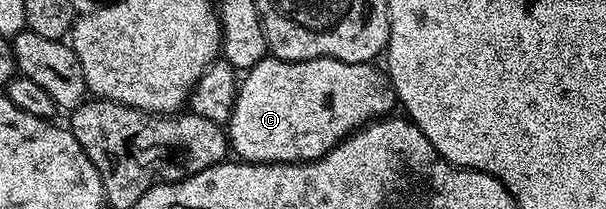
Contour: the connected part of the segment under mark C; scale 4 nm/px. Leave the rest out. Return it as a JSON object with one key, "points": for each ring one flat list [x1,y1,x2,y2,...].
{"points":[[265,58,260,64,254,64,242,77,239,88,239,97,235,103,235,109,229,121,229,148,236,152,238,159,253,164,297,164,309,160,316,160,325,155,330,148,335,148,352,132,388,115,391,107,396,107,397,97,395,87,391,85,391,78,382,67,374,68,374,63,354,64,353,62,341,62,337,58,313,58,312,60,277,60]]}

